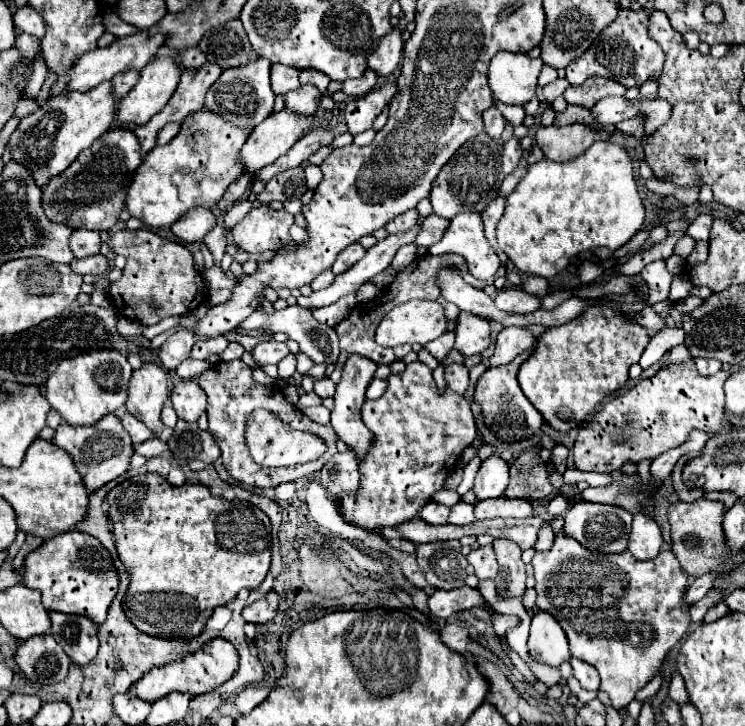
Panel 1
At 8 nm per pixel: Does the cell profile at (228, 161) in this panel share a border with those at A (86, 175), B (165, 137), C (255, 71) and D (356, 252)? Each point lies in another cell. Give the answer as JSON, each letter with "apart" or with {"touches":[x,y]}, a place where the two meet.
{"A":{"touches":[131,181]},"B":{"touches":[172,138]},"C":{"touches":[226,119]},"D":"apart"}

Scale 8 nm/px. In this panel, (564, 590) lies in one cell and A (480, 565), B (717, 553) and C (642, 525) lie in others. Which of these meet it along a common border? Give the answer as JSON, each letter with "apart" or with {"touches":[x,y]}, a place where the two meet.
{"A":"apart","B":{"touches":[679,563]},"C":{"touches":[644,560]}}

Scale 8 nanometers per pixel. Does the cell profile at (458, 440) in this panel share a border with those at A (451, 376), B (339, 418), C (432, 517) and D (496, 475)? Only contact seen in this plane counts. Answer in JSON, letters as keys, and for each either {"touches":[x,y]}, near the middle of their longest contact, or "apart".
{"A":{"touches":[455,391]},"B":{"touches":[368,429]},"C":{"touches":[423,506]},"D":"apart"}

